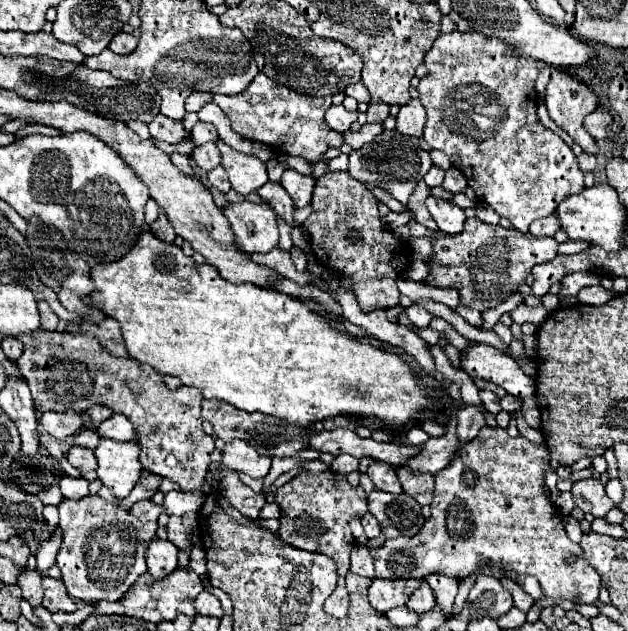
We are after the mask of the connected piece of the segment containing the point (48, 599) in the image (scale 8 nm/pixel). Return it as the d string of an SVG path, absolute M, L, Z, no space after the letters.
M44 577L42 579L42 586L44 588L44 598L42 605L50 611L76 611L76 603L68 597L68 593L63 581L60 579L50 579Z

